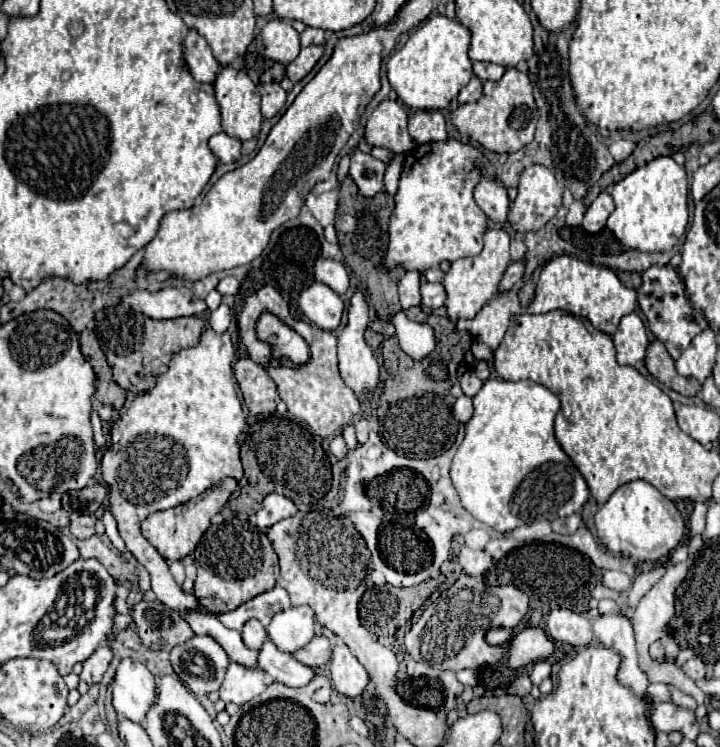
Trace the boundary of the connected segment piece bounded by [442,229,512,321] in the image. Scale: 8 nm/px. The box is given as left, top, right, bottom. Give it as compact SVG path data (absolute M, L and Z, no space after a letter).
M488 229L484 233L484 249L480 251L480 255L458 259L452 263L450 271L444 275L444 281L442 281L448 293L446 309L452 321L472 319L482 309L482 305L486 305L486 301L500 295L498 283L504 277L504 271L512 261L508 249L510 249L510 235L504 229Z

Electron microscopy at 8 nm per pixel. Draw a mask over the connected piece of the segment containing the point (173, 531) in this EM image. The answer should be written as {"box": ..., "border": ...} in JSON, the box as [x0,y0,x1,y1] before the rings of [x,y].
{"box":[142,477,238,561],"border":[[[232,477],[222,479],[218,485],[214,485],[212,489],[208,489],[206,493],[202,493],[200,497],[188,501],[182,507],[174,507],[174,509],[166,509],[166,511],[158,511],[152,513],[144,523],[142,523],[142,535],[160,551],[160,555],[166,561],[176,561],[176,559],[184,559],[188,553],[192,553],[200,541],[200,537],[204,535],[204,531],[210,525],[210,519],[220,513],[220,509],[224,507],[224,503],[228,501],[228,497],[234,493],[234,489],[238,487],[238,483]]]}

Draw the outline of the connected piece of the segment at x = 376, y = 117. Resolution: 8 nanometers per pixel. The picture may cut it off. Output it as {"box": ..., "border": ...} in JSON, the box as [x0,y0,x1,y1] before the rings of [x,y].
{"box":[366,101,416,154],"border":[[[382,101],[366,121],[366,143],[370,147],[386,147],[398,154],[410,153],[416,143],[410,139],[406,123],[408,115],[402,103]]]}

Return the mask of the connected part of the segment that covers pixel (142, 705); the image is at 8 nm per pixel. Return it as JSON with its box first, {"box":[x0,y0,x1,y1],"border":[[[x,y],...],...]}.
{"box":[112,659,156,723],"border":[[[122,659],[112,681],[112,705],[118,717],[142,723],[156,701],[156,677],[138,661]]]}

